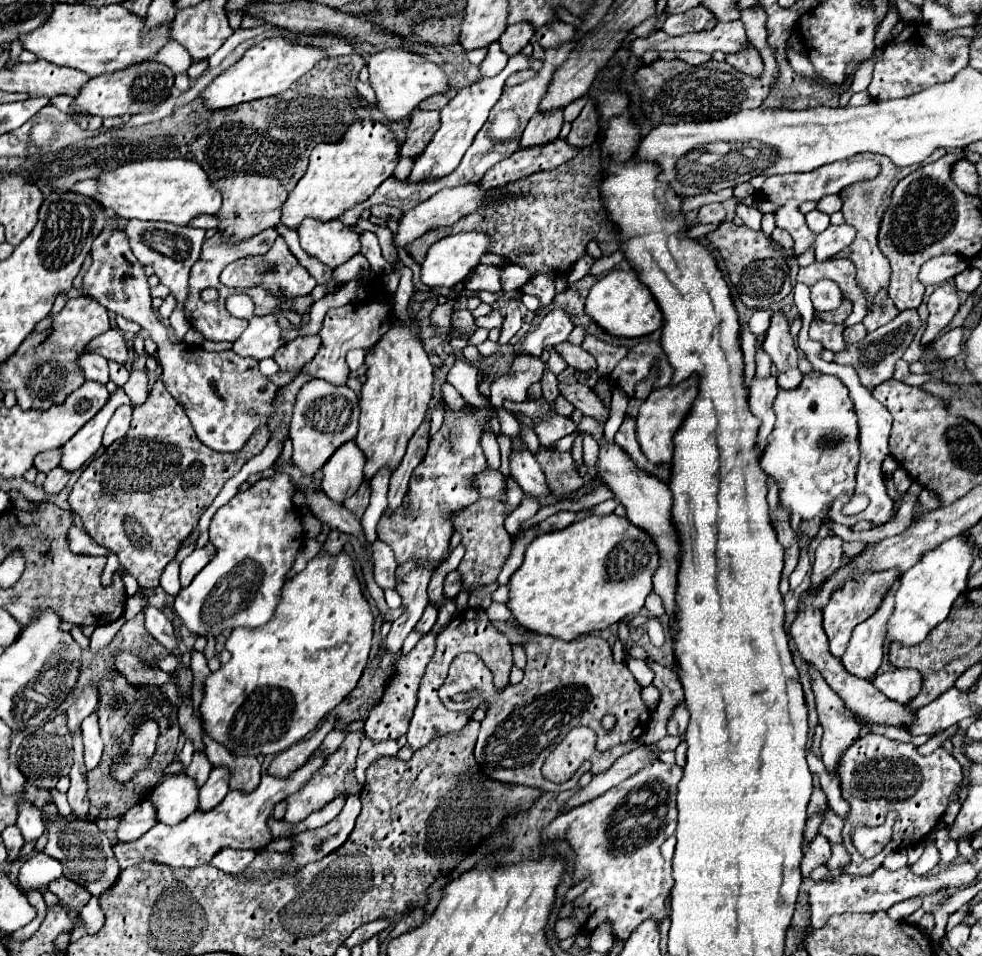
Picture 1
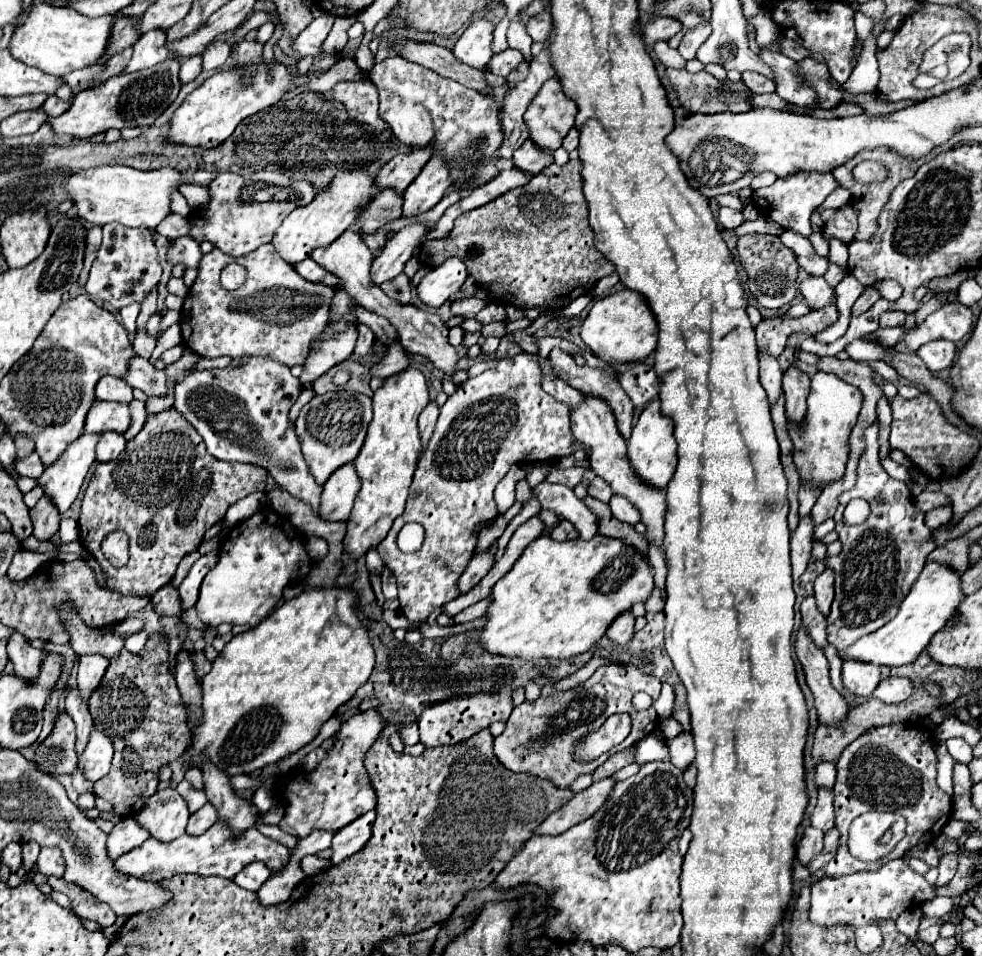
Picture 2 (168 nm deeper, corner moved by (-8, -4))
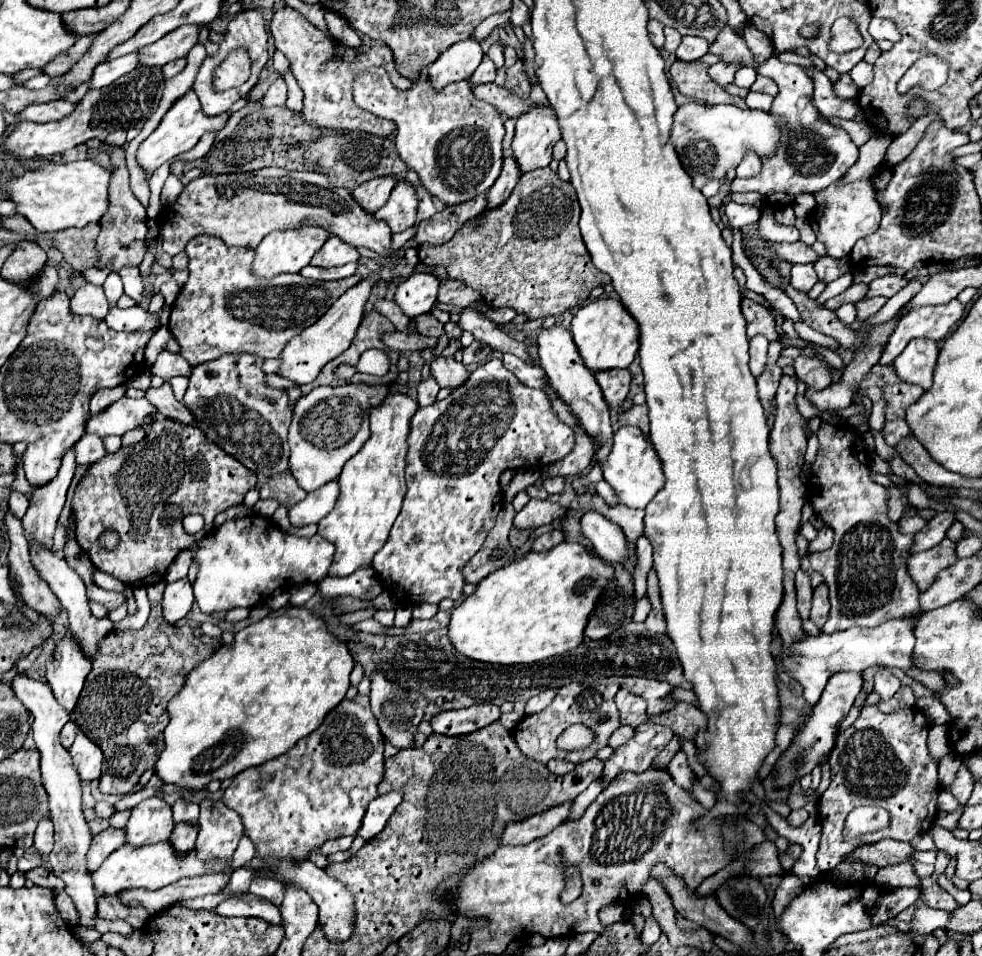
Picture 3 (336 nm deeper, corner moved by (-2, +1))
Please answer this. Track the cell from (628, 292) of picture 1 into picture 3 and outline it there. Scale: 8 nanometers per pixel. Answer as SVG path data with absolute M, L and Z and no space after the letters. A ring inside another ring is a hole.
M597 298L579 308L579 312L571 320L573 342L583 358L583 364L591 372L603 372L613 368L627 368L637 354L637 322L623 304L615 298Z

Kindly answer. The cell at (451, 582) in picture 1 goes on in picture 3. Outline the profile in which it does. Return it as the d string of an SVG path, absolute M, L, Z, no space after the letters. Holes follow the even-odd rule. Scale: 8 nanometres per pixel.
M505 504L497 516L497 524L493 526L493 530L489 532L485 544L481 546L481 550L473 556L473 560L469 560L469 564L463 570L465 582L477 584L481 582L487 574L511 564L517 558L515 548L509 544L507 536L509 536L509 528L513 526L513 506Z

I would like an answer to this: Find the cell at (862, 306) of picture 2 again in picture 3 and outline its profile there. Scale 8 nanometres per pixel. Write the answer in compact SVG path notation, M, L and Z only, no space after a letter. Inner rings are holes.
M889 274L889 276L883 276L883 278L877 278L869 284L869 292L867 292L867 298L873 298L873 296L883 296L883 298L891 298L895 296L903 286L907 286L909 280L903 278L903 276L895 276L895 274Z

